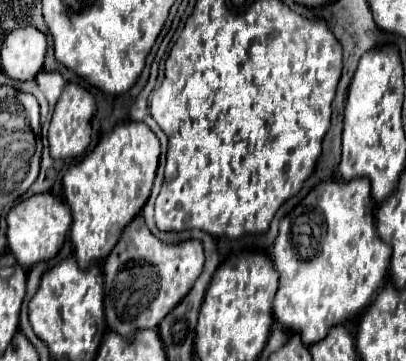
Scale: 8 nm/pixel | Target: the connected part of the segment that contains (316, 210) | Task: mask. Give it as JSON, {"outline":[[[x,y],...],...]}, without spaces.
{"outline":[[[356,177],[352,181],[322,181],[318,183],[298,207],[292,209],[280,221],[280,233],[276,237],[274,265],[280,273],[280,287],[276,291],[272,309],[274,319],[290,329],[298,331],[306,345],[318,343],[326,337],[332,325],[342,323],[354,313],[364,311],[374,291],[382,285],[388,263],[390,263],[390,245],[386,245],[374,229],[374,203],[370,195],[370,181]]]}

